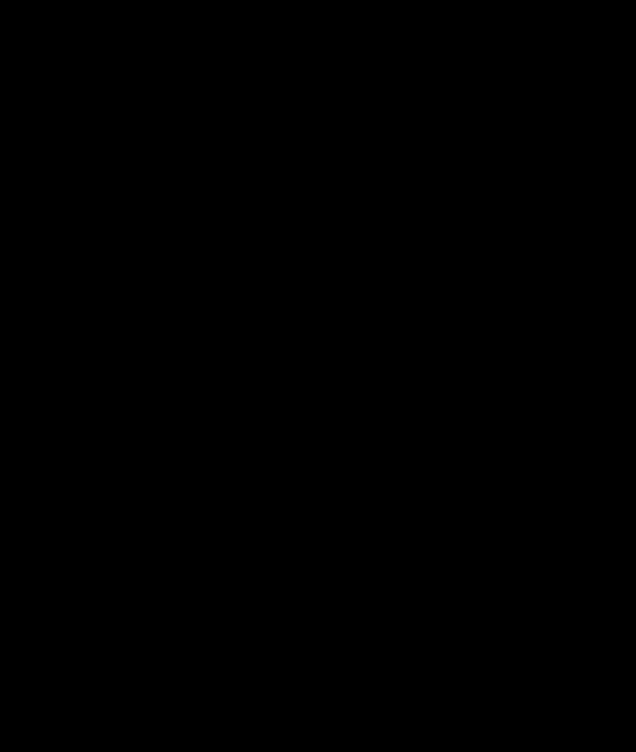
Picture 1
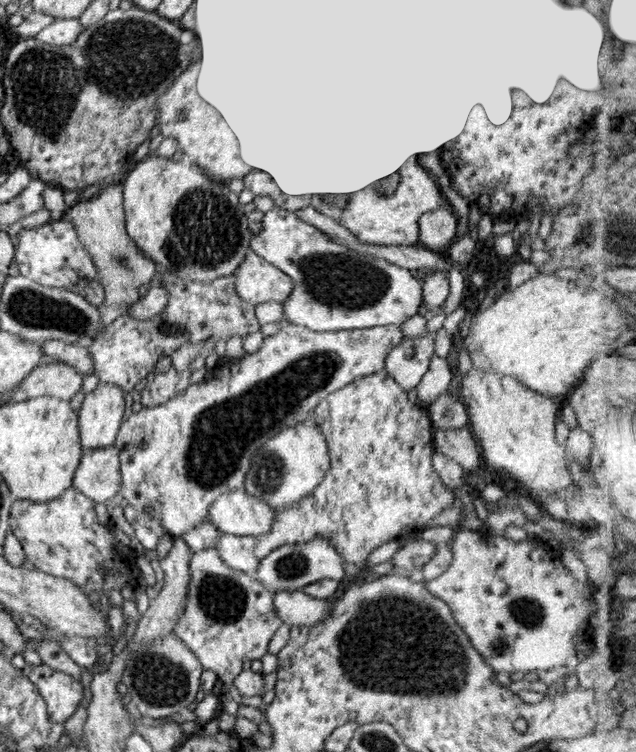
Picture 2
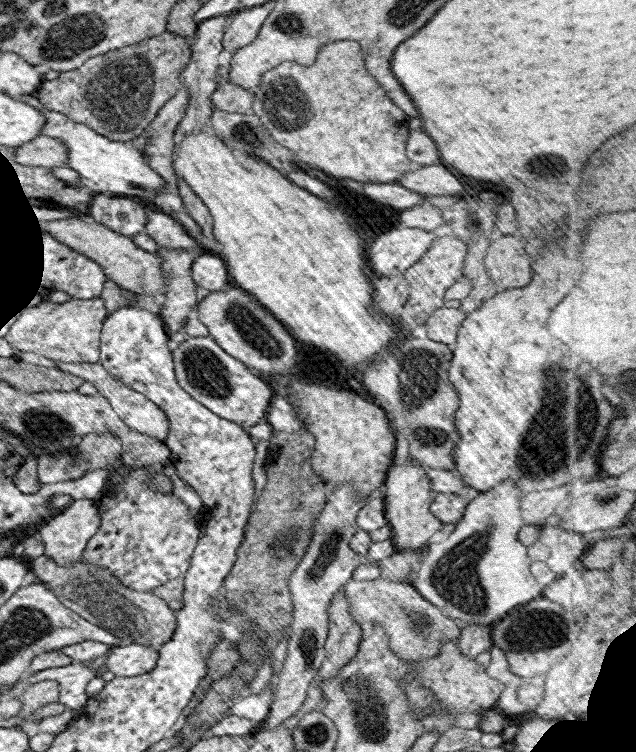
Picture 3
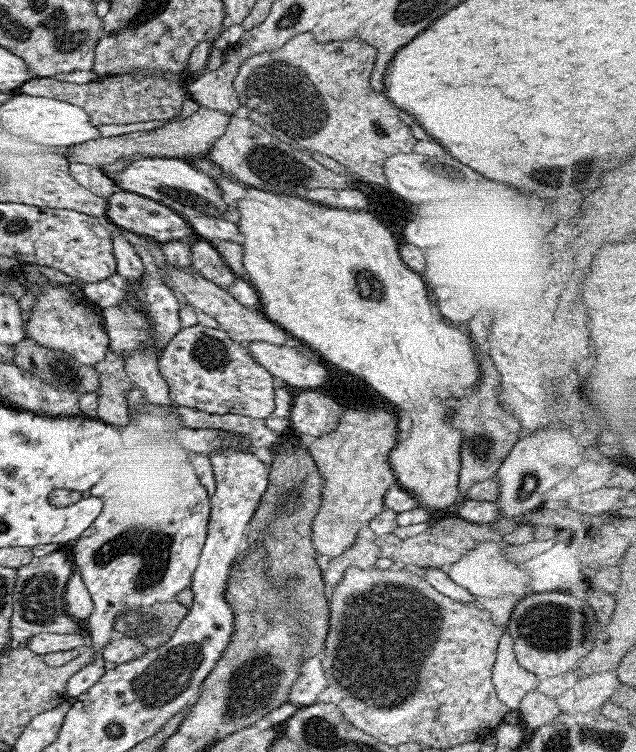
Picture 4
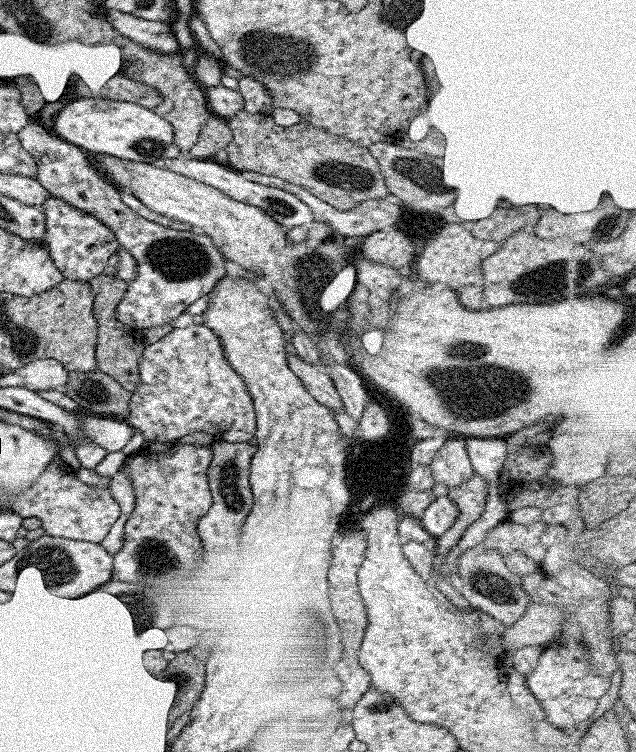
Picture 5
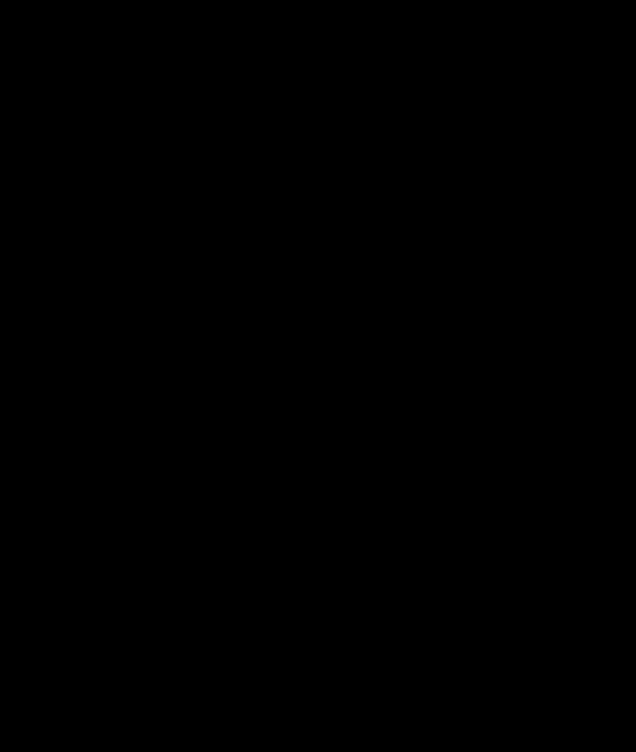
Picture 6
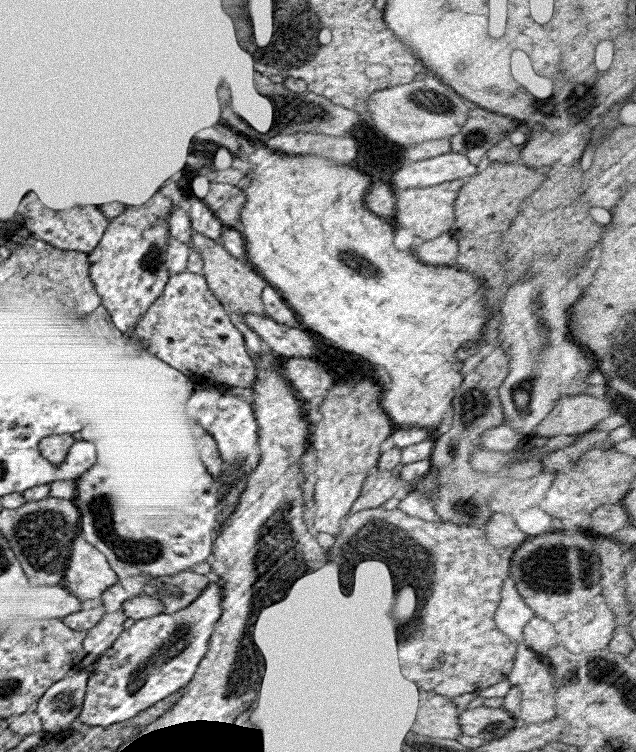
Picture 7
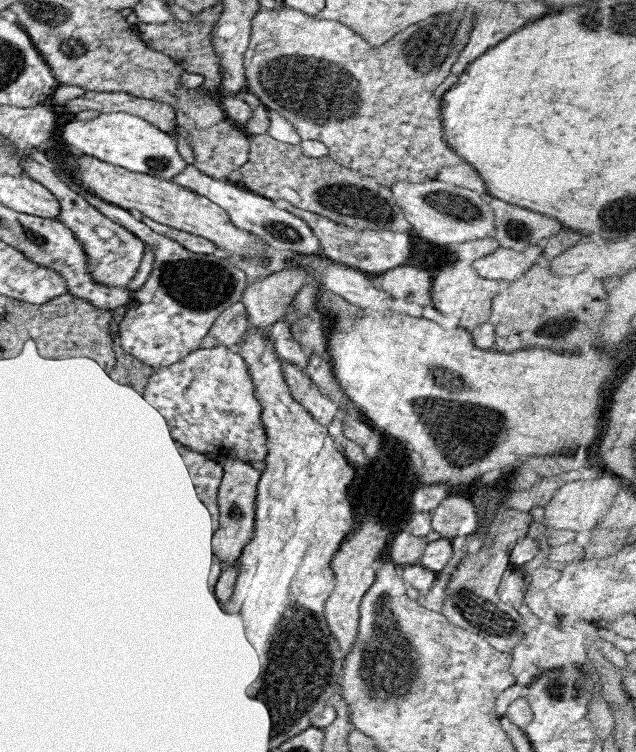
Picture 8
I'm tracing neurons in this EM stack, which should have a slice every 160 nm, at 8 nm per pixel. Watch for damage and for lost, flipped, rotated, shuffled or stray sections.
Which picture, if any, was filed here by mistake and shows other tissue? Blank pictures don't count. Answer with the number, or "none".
2

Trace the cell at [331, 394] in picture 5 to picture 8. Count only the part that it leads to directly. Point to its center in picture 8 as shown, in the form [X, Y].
[323, 411]

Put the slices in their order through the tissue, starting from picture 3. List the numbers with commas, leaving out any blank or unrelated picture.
3, 4, 7, 8, 5

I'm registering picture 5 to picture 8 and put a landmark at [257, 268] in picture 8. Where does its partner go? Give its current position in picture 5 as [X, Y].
[237, 243]

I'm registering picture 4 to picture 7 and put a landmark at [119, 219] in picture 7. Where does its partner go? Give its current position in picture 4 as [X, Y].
[130, 262]

